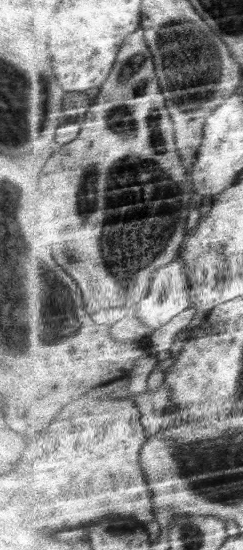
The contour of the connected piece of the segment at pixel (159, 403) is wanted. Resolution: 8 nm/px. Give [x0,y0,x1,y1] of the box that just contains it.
[139,368,177,437]

